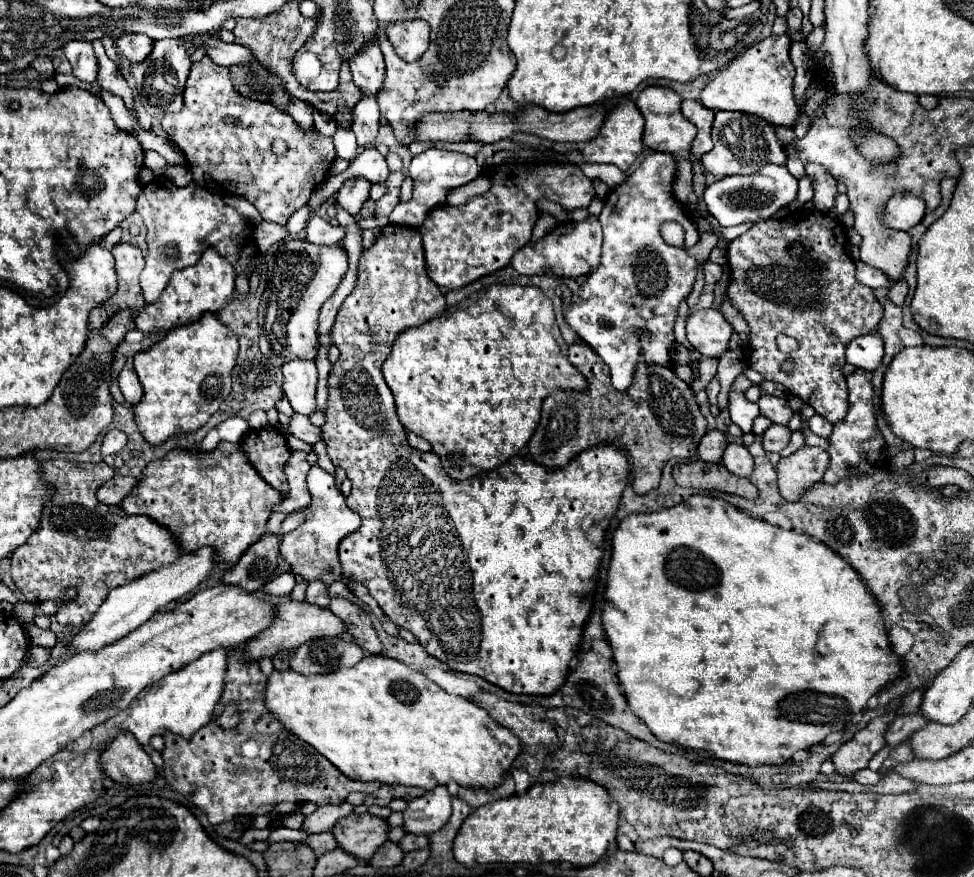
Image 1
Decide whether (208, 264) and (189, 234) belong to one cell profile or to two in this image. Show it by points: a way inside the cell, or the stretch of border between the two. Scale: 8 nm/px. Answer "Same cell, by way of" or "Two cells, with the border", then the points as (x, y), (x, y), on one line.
Two cells, with the border (162, 293), (170, 281), (172, 272), (196, 264), (204, 250), (209, 247), (216, 248), (224, 258), (227, 258), (233, 264), (234, 272), (237, 275)

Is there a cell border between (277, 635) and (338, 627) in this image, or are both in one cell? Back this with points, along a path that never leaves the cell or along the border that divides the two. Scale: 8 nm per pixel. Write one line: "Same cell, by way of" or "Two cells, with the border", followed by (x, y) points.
Same cell, by way of (308, 627)

